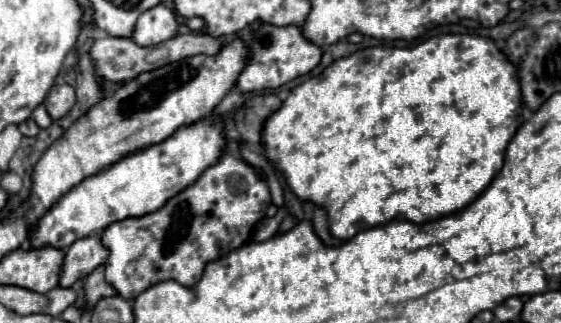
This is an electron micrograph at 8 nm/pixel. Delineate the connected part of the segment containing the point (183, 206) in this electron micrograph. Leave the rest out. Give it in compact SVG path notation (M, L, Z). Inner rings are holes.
M223 154L217 160L217 164L209 166L191 186L181 190L177 196L169 198L159 210L145 214L137 220L131 218L131 220L115 222L103 232L101 242L109 252L107 262L105 262L105 280L125 300L133 300L143 290L165 280L175 280L187 288L193 288L199 282L203 274L203 266L207 262L221 258L223 254L243 246L251 238L251 232L255 230L257 222L265 218L269 204L271 204L269 188L255 174L255 170L249 164L245 164L241 158Z

